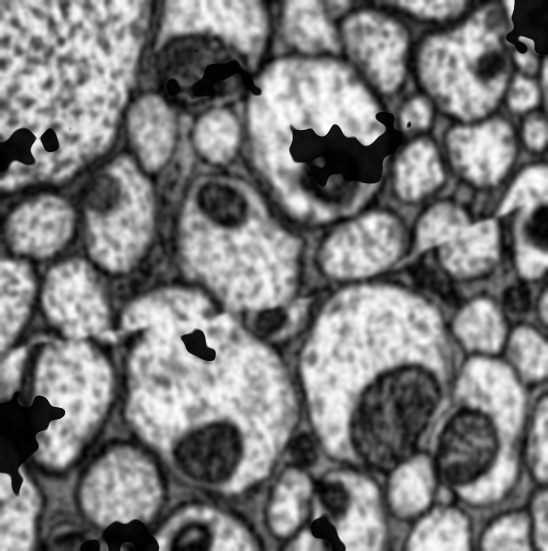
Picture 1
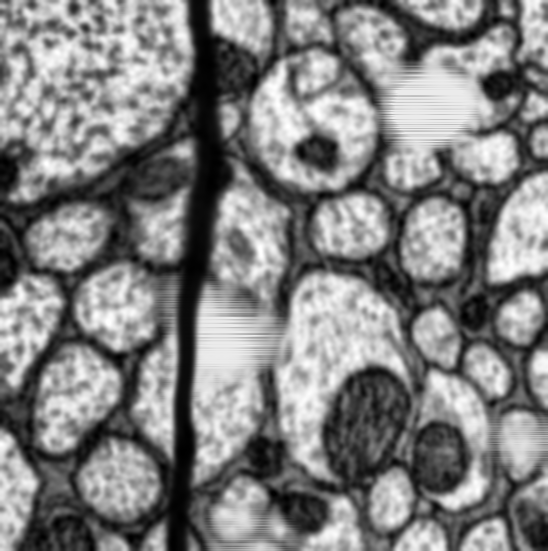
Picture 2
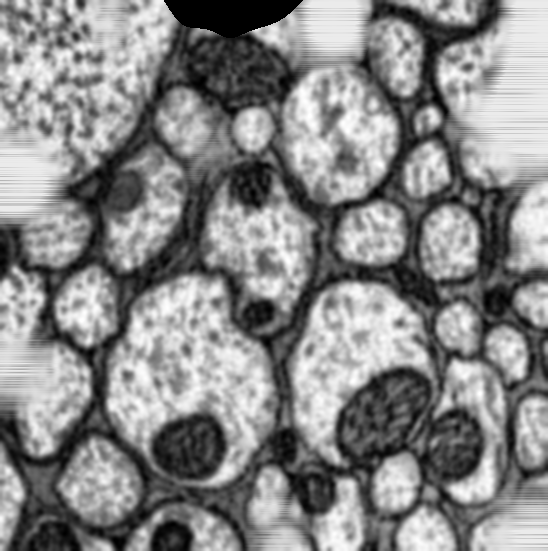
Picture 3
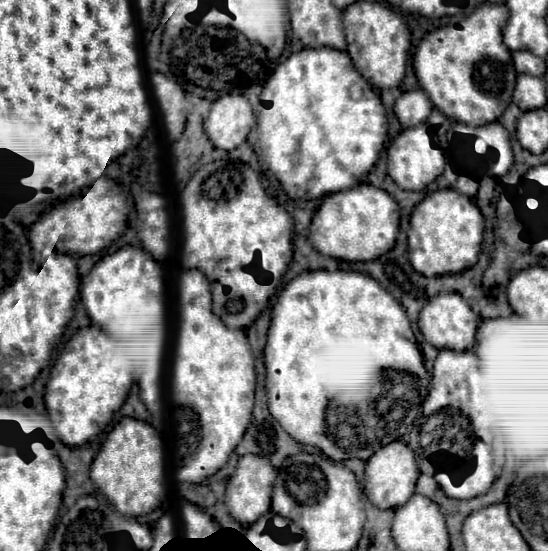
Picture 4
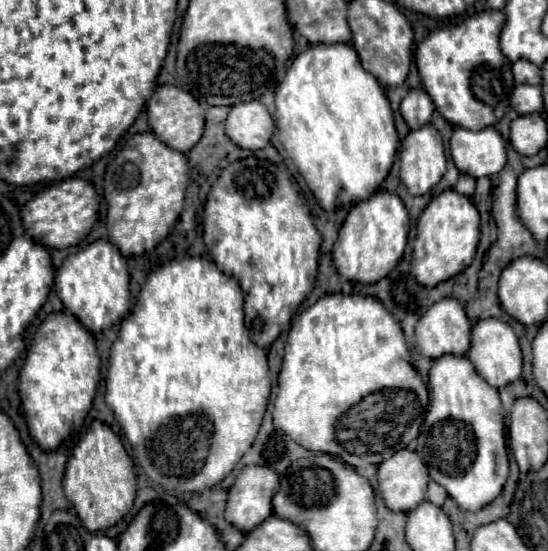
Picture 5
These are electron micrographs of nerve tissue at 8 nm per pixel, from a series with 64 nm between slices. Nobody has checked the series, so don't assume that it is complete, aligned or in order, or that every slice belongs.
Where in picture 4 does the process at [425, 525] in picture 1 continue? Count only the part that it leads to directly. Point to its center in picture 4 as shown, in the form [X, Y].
[420, 531]

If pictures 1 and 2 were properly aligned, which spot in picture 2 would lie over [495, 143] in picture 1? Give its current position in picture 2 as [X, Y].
[503, 150]

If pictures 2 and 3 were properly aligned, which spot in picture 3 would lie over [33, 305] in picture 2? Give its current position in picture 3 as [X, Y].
[19, 304]

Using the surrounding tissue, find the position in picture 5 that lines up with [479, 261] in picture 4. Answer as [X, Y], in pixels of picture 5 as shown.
[476, 262]

